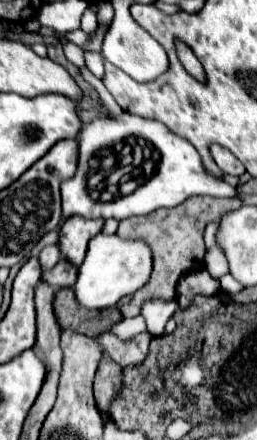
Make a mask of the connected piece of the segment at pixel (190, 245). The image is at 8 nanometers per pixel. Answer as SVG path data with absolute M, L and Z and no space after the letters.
M191 196L183 204L175 208L159 208L147 216L131 216L121 220L119 236L135 236L147 240L153 250L153 274L145 288L135 292L133 304L145 304L151 298L173 300L175 298L175 284L177 280L191 270L203 268L205 260L205 244L203 244L203 228L207 222L221 220L223 214L237 210L241 206L241 198L213 198L213 196Z

